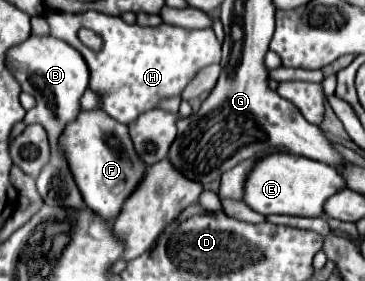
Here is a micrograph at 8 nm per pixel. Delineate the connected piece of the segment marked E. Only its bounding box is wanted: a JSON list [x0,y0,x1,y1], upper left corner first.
[245,153,347,217]

